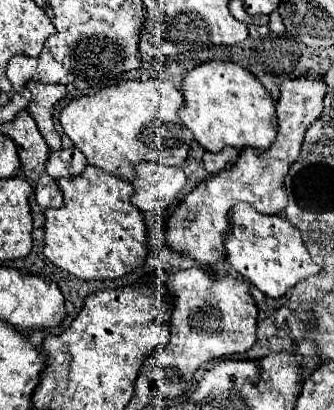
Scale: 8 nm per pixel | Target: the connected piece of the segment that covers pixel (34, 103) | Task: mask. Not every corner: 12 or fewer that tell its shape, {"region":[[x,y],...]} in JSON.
{"region":[[29,80],[27,112],[37,122],[49,150],[61,138],[53,124],[57,100],[67,94],[63,84]]}

